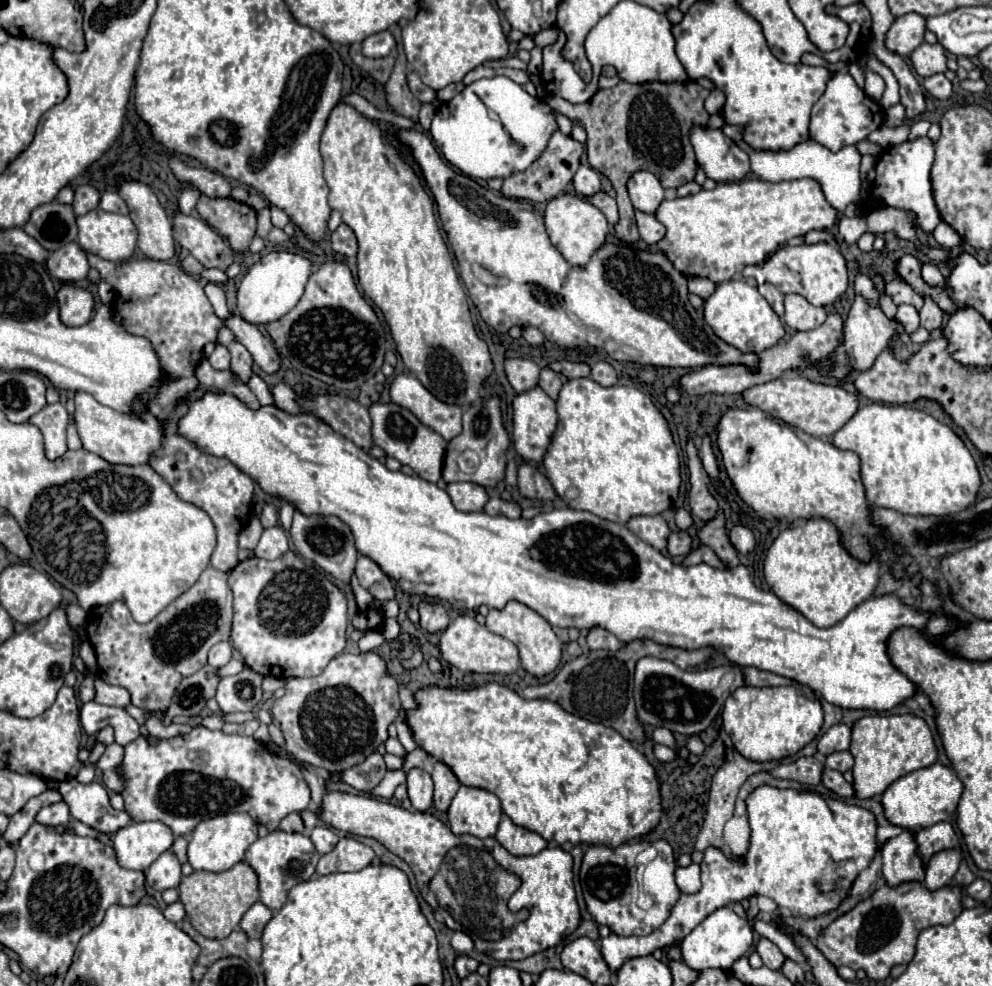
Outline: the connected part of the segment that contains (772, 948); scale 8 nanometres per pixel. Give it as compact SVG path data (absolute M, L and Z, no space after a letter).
M760 938L760 942L758 942L758 954L760 954L760 958L764 960L764 966L768 966L770 970L780 970L782 968L782 964L784 964L784 954L778 950L778 946L776 944L772 944L770 940L766 940L766 938Z

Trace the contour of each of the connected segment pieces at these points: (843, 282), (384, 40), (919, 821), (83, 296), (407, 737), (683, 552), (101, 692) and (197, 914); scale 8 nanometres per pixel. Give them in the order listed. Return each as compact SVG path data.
M828 242L820 244L800 244L800 246L788 246L782 250L776 250L770 260L764 262L764 266L750 266L746 268L746 274L760 280L760 276L780 288L784 294L800 294L814 306L834 306L848 288L848 268L846 260Z
M384 30L384 32L368 36L362 42L362 54L368 56L368 58L384 58L384 56L388 56L392 52L394 46L396 46L394 36L388 30Z
M932 764L928 768L920 768L916 772L910 772L906 776L900 776L894 780L886 792L882 794L882 806L884 806L884 816L890 824L914 830L914 828L928 828L936 822L948 820L962 796L962 782L958 780L956 772L948 766L942 764Z
M64 284L58 292L58 306L60 320L66 326L84 326L92 316L94 298L86 290L80 290L72 284Z
M404 714L396 720L396 728L398 728L398 740L400 740L400 744L402 744L406 750L414 750L414 748L416 748L416 742L412 740L410 728L404 724Z
M676 530L668 538L670 556L688 556L692 550L692 536L686 530Z
M96 678L96 698L94 700L98 704L106 704L106 706L120 706L120 708L130 706L128 690L120 688L120 686L104 684L104 680L100 680L100 678Z
M238 862L226 872L192 872L190 876L182 878L178 892L188 922L202 936L220 940L240 924L244 912L248 912L248 908L258 900L258 878L246 862Z

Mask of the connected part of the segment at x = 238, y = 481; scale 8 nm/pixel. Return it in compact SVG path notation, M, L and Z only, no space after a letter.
M196 388L192 394L186 396L186 400L180 400L172 410L168 410L162 418L162 446L150 456L150 466L154 468L156 474L160 474L176 492L176 496L184 502L190 502L198 508L202 508L210 520L216 526L218 534L218 546L212 554L210 566L216 570L232 570L238 564L238 534L242 530L242 520L238 516L250 516L250 506L252 506L252 496L254 496L254 480L240 472L228 458L218 458L202 448L198 448L194 442L186 440L184 436L178 434L178 420L188 412L188 402L200 400L206 392L216 392L220 394L222 390L218 388Z

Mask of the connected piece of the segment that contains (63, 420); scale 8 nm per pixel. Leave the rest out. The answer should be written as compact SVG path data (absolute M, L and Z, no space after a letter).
M56 402L44 406L36 416L30 420L34 426L40 428L44 436L44 446L46 446L46 458L56 460L64 456L66 448L66 428L68 428L68 412L66 408Z

